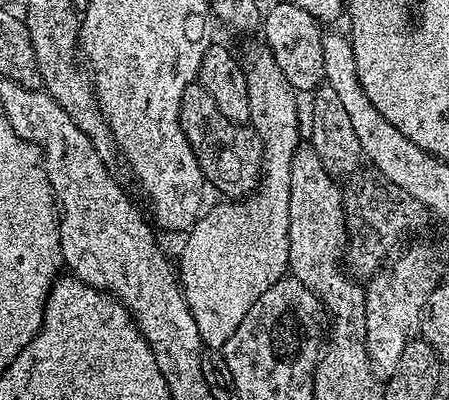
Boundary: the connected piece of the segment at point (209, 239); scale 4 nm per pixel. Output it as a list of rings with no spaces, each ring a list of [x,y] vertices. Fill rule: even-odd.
[[[260,48],[247,58],[243,70],[247,81],[249,102],[249,126],[259,135],[263,142],[263,163],[261,177],[257,185],[246,196],[238,200],[223,200],[220,206],[208,209],[191,227],[186,235],[187,243],[177,260],[177,277],[183,287],[183,295],[189,304],[189,312],[193,312],[193,320],[197,320],[197,332],[201,336],[204,347],[222,348],[237,332],[241,320],[257,304],[257,300],[266,290],[273,288],[288,273],[289,260],[289,176],[293,164],[293,152],[301,144],[299,138],[299,106],[295,103],[296,91],[291,89],[289,80],[277,68],[277,60],[273,60],[270,50]]]

